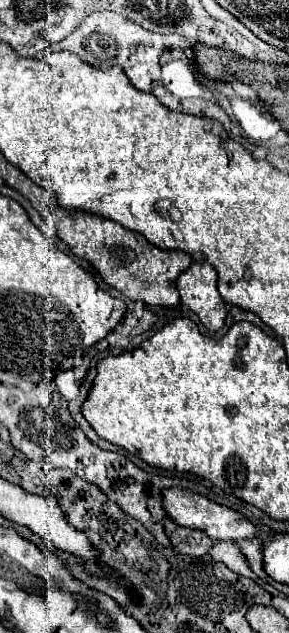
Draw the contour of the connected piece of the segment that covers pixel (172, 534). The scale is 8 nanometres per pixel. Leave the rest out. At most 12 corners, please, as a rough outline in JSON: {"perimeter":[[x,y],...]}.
{"perimeter":[[166,519],[166,535],[178,553],[204,557],[212,539]]}

